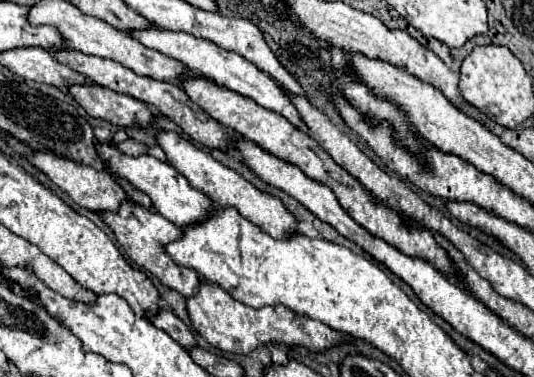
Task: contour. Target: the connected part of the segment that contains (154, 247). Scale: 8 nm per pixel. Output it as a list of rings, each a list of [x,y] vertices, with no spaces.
[[[123,200],[117,212],[97,212],[97,214],[101,216],[101,220],[103,220],[107,226],[111,226],[111,230],[115,232],[115,238],[117,238],[117,242],[121,244],[121,248],[125,250],[125,254],[127,254],[139,268],[151,272],[153,276],[159,278],[161,284],[165,284],[165,286],[177,290],[177,292],[183,294],[183,296],[195,294],[195,290],[197,290],[197,286],[199,286],[199,282],[201,282],[199,276],[197,276],[193,270],[187,270],[187,268],[177,266],[177,264],[163,252],[163,246],[165,246],[167,242],[181,238],[181,230],[179,230],[173,222],[165,220],[159,212],[147,210],[147,208],[143,208],[143,206],[139,206],[139,204],[131,202],[131,200]]]

